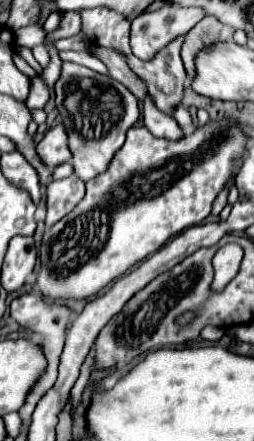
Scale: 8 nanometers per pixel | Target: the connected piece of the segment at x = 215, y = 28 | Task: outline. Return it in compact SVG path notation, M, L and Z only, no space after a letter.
M205 16L193 30L187 32L187 38L183 42L183 48L181 48L181 58L183 58L183 64L185 64L185 70L187 70L187 80L193 80L193 68L195 68L195 56L209 48L211 44L215 42L221 42L221 40L231 40L235 34L235 28L229 28L225 24L221 24L215 16Z

